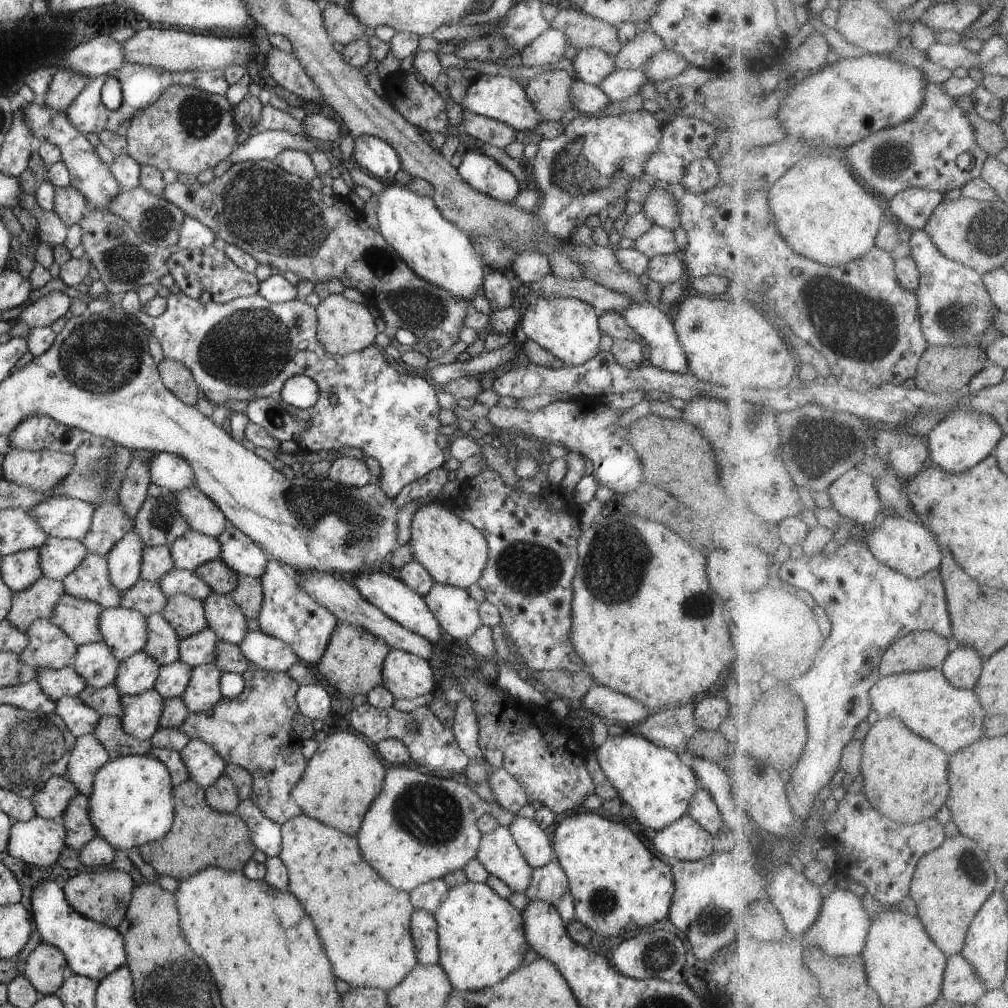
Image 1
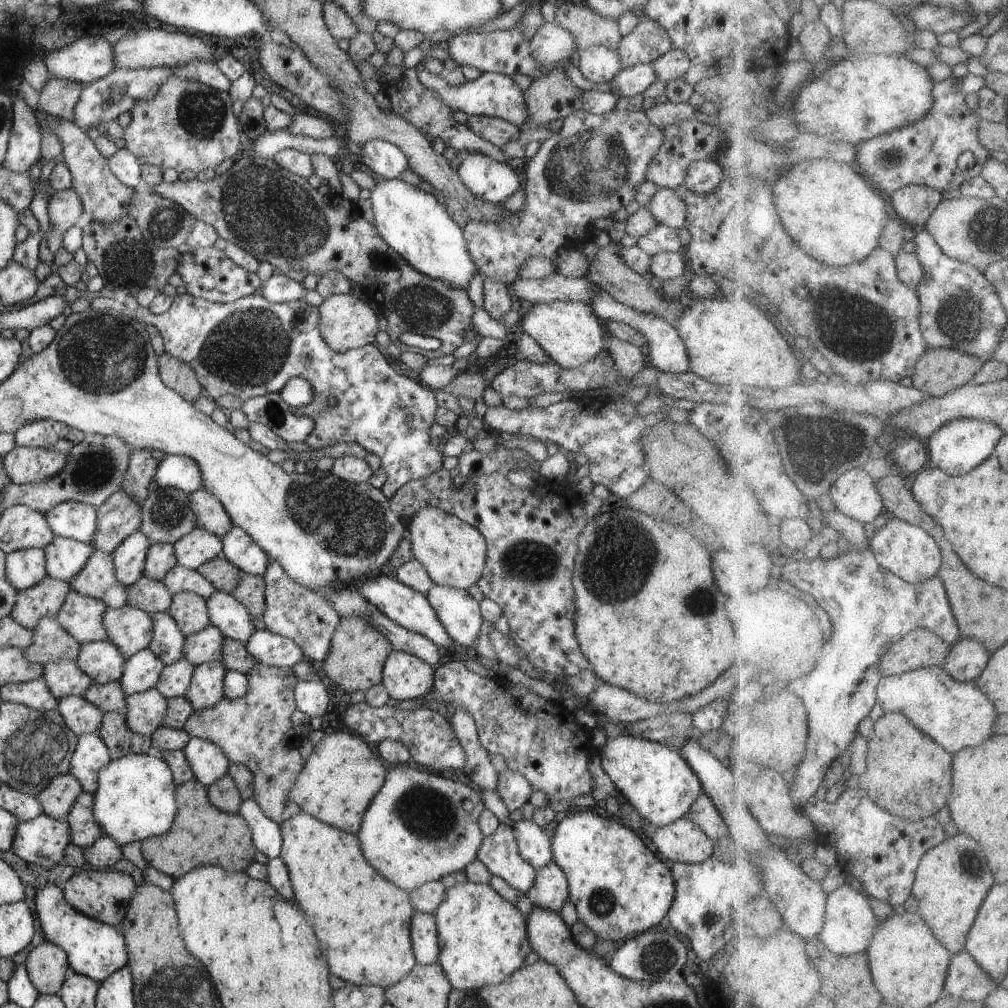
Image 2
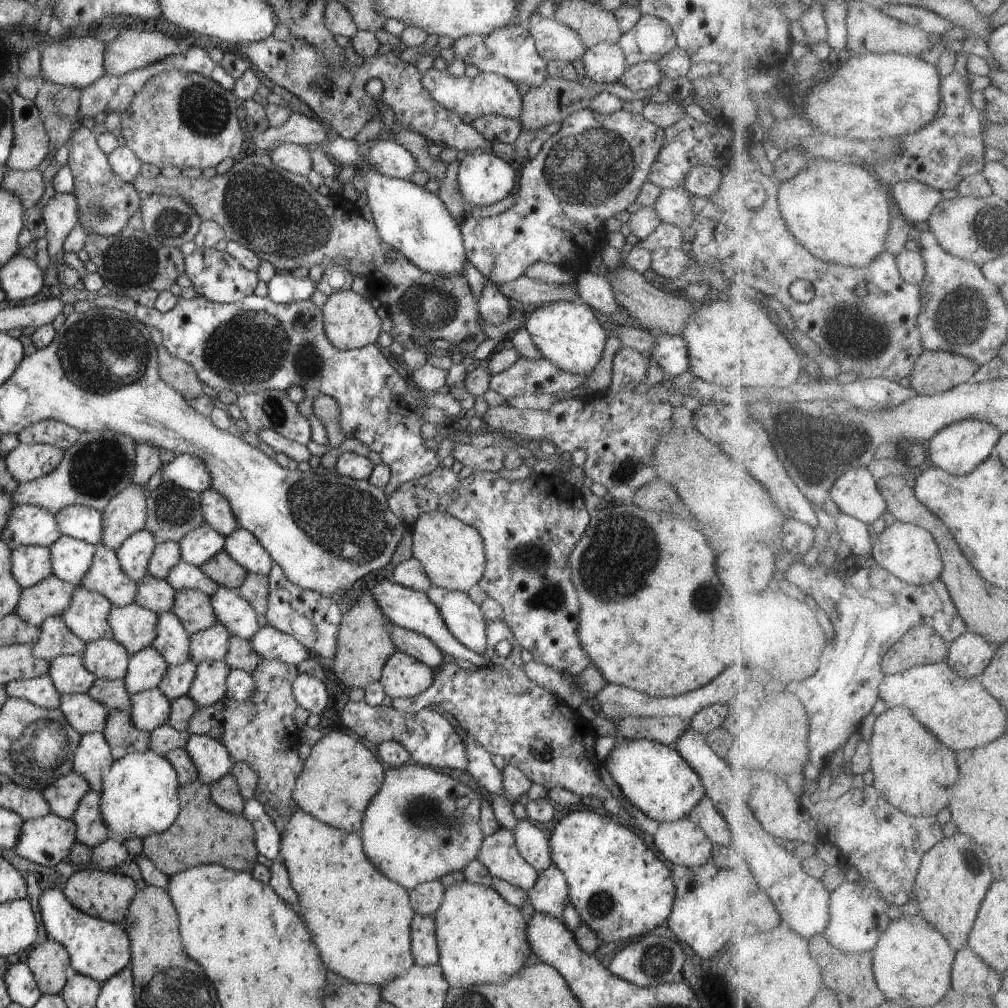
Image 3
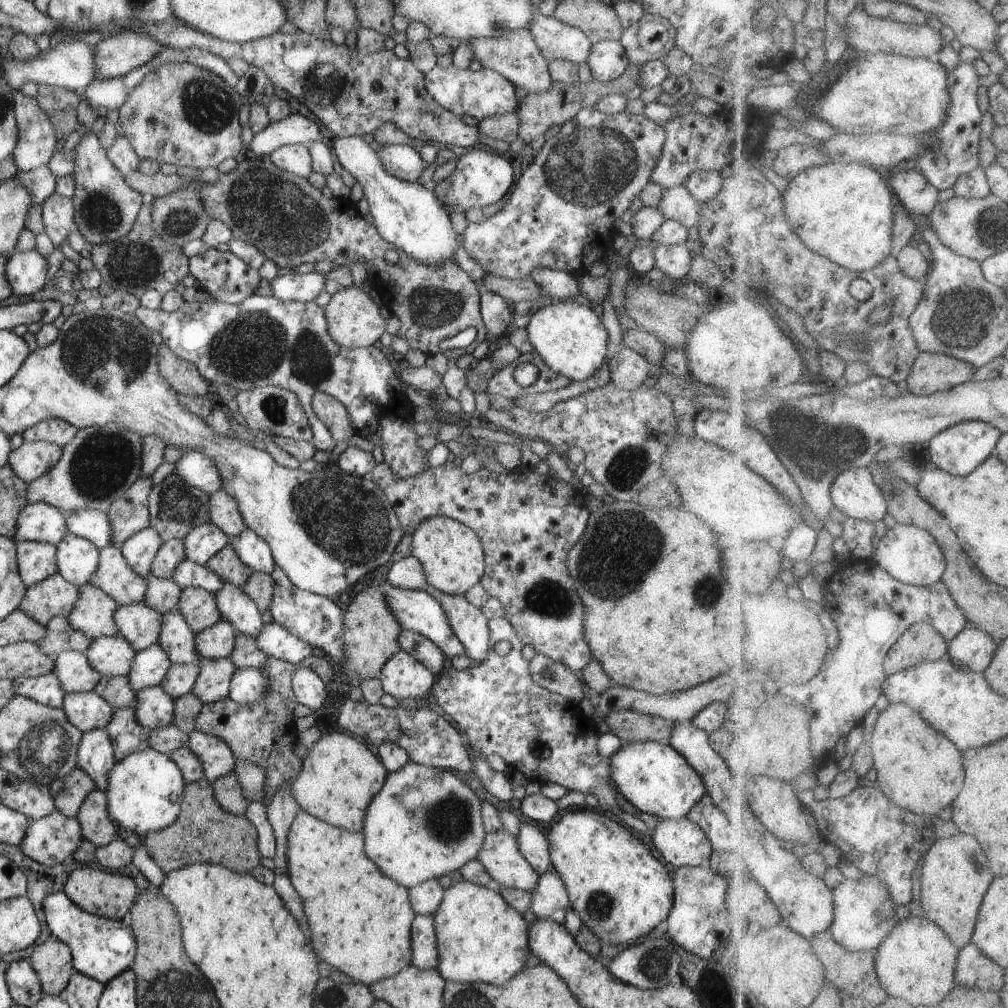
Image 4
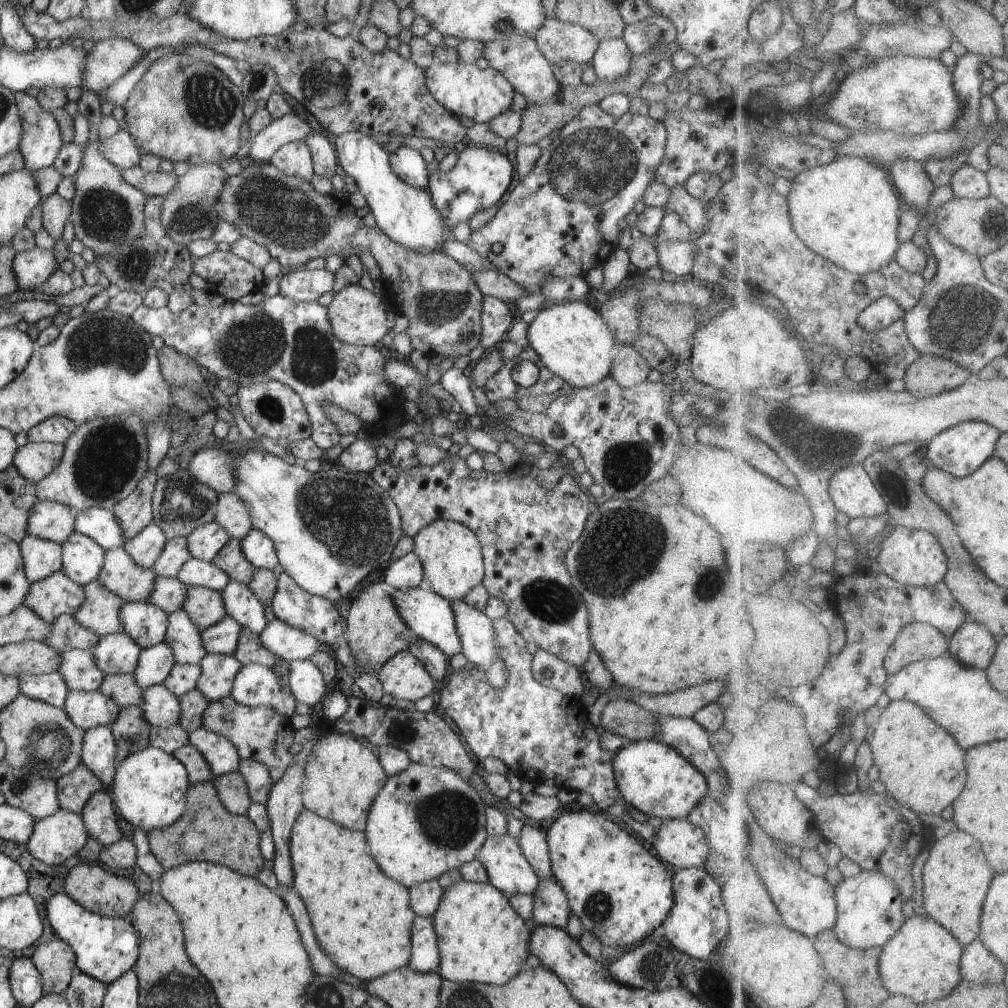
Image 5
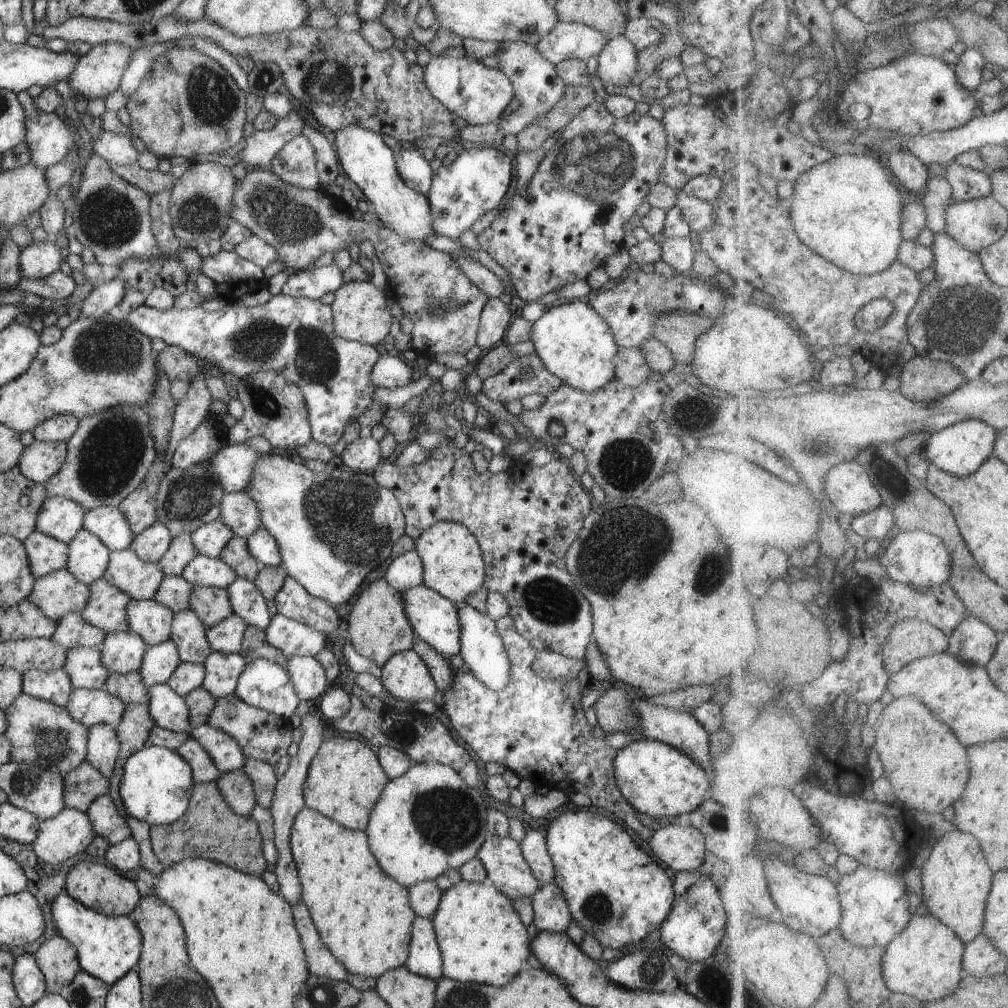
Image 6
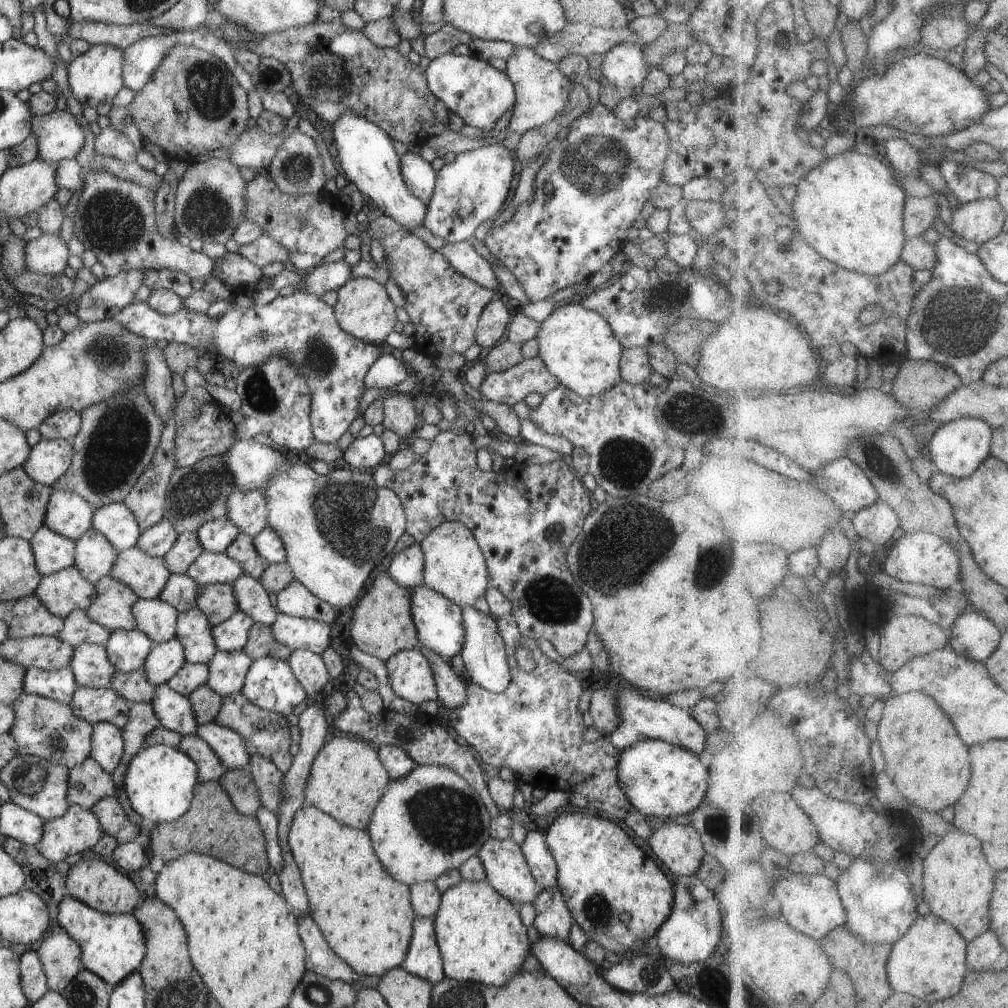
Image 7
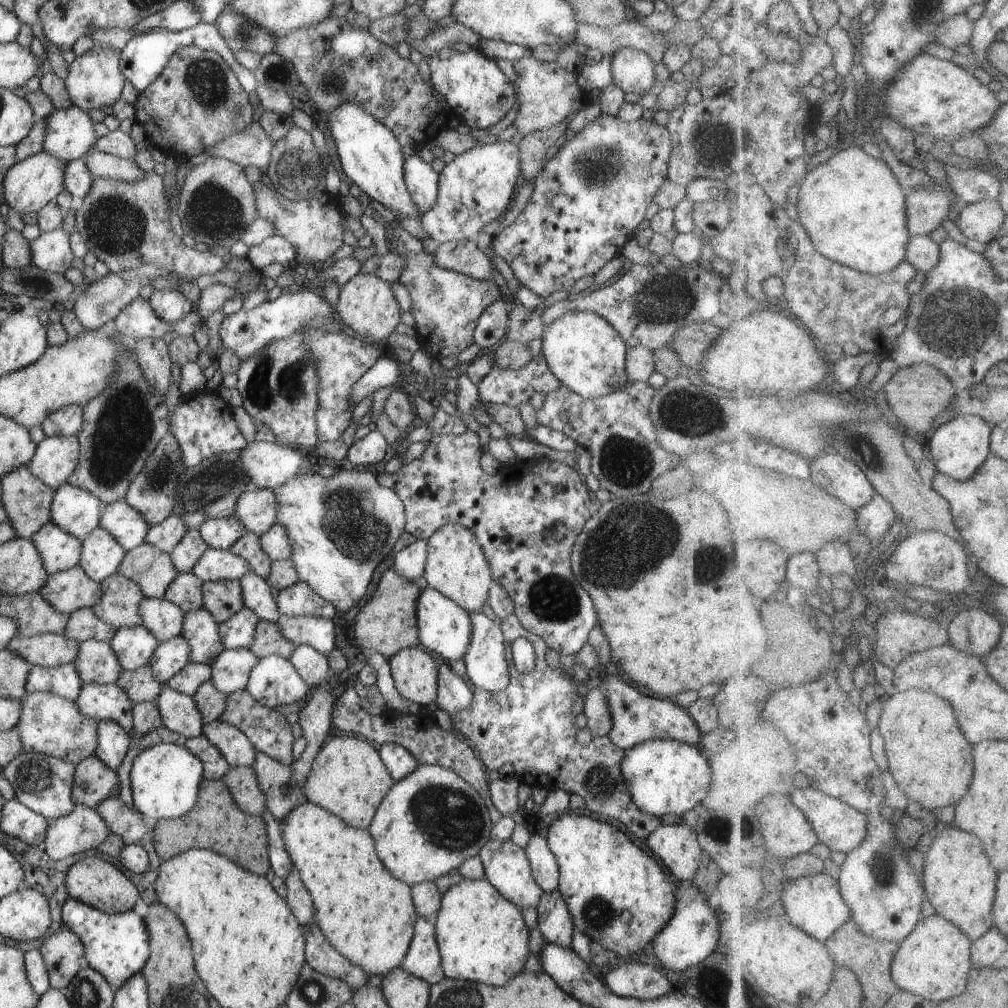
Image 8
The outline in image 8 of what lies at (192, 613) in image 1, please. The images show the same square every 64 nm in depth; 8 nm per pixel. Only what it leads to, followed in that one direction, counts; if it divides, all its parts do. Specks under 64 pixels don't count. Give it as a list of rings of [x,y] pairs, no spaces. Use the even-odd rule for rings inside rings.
[[[208,581],[202,585],[203,606],[220,624],[244,608],[239,581]]]

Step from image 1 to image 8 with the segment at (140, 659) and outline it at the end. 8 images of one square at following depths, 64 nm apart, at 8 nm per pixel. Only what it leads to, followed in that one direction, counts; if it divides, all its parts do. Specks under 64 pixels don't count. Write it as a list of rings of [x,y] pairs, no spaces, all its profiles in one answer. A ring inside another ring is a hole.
[[[182,635],[161,642],[149,662],[154,678],[165,684],[189,663],[189,656],[189,644]]]

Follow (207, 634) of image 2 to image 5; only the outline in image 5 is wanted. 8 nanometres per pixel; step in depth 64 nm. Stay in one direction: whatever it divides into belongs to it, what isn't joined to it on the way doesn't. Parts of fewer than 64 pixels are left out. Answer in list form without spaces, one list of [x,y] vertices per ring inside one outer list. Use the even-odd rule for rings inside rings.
[[[226,616],[219,623],[205,628],[200,633],[201,643],[207,653],[233,656],[241,630],[241,626],[234,619]]]

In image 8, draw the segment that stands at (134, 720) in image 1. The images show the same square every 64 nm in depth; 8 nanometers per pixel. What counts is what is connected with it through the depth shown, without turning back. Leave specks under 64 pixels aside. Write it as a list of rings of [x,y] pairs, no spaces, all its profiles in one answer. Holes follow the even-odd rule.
[[[164,684],[154,703],[158,707],[162,726],[186,739],[202,735],[202,717],[191,696]]]

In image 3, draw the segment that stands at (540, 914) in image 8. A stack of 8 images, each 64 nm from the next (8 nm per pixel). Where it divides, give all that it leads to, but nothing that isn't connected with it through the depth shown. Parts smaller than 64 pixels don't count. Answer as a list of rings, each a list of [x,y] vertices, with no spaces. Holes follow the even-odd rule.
[[[554,864],[537,873],[536,882],[526,894],[536,913],[559,919],[566,906],[570,904],[566,877]]]

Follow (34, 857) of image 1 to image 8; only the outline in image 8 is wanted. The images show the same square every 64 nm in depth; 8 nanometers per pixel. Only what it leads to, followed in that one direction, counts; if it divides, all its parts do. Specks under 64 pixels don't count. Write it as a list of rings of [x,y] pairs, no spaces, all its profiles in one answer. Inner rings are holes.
[[[78,803],[75,804],[72,812],[69,812],[66,816],[61,816],[49,822],[44,840],[38,847],[43,849],[53,861],[58,862],[58,860],[72,856],[72,854],[83,855],[87,849],[94,850],[94,848],[98,848],[109,834],[108,825],[100,814],[96,812],[96,809]]]

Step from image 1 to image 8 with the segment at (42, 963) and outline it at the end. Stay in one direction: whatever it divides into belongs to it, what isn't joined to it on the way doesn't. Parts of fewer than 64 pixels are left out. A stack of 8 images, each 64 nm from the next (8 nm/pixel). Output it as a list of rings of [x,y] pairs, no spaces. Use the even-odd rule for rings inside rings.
[[[68,928],[47,936],[39,951],[42,953],[52,989],[66,988],[80,970],[89,966],[82,941]]]

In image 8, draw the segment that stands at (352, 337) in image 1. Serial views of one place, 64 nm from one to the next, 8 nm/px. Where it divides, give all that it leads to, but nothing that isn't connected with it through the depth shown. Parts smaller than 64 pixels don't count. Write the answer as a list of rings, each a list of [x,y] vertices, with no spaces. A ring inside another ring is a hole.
[[[358,273],[340,286],[338,302],[335,305],[336,316],[341,324],[352,334],[371,343],[387,338],[400,321],[400,306],[392,293],[391,284],[374,275]]]

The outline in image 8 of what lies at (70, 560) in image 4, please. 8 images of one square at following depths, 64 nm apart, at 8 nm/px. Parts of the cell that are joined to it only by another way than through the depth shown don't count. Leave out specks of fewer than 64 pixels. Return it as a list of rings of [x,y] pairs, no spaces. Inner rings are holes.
[[[98,527],[82,541],[78,565],[93,581],[100,583],[117,572],[125,552],[109,532]]]

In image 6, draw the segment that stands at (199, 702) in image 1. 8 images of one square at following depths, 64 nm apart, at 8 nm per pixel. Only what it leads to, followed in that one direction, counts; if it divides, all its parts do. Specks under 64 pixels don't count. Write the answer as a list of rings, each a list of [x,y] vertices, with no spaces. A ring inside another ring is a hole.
[[[212,652],[203,662],[205,677],[201,687],[215,699],[234,694],[247,660],[238,653]]]

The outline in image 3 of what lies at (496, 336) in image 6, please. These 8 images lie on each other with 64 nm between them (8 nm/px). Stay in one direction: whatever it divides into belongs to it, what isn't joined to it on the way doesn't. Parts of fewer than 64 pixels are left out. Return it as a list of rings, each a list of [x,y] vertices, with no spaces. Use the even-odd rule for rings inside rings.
[[[487,281],[481,297],[477,300],[480,316],[490,324],[499,324],[510,318],[511,307],[509,298],[498,288],[496,283]]]

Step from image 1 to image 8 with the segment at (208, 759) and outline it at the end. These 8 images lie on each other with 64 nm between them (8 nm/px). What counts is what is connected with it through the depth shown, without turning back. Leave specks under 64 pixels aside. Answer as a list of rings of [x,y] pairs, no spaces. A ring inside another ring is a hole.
[[[220,719],[203,724],[202,735],[217,748],[230,767],[251,767],[258,754],[241,730]]]

